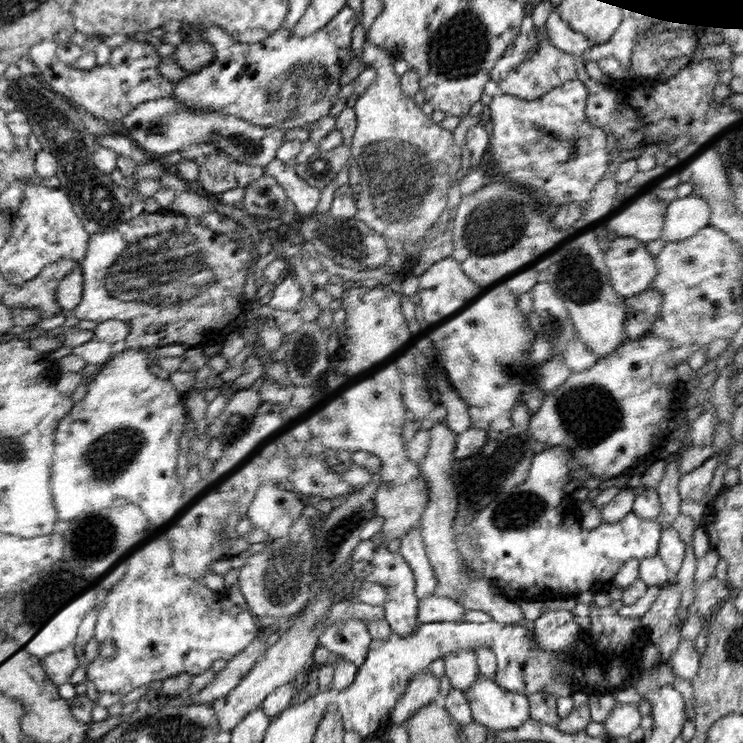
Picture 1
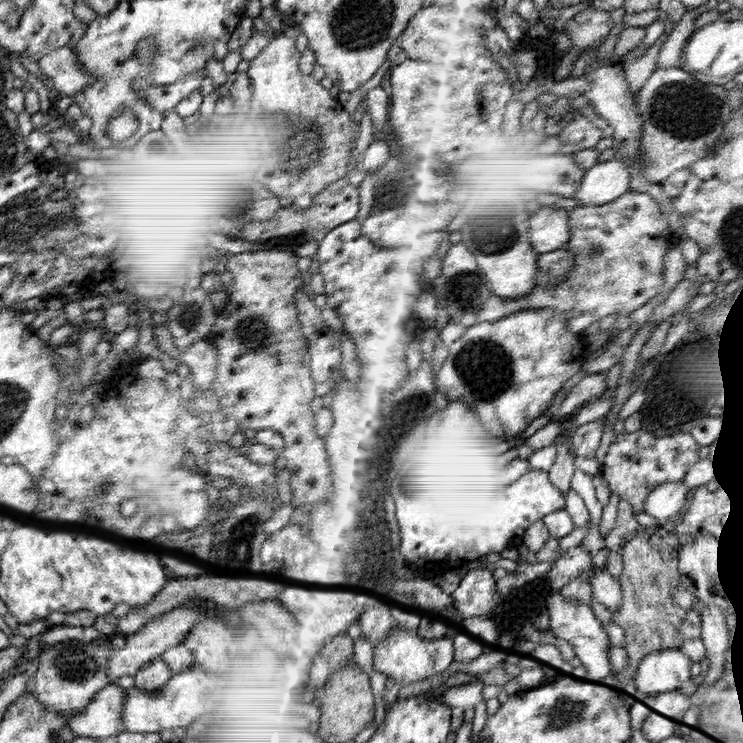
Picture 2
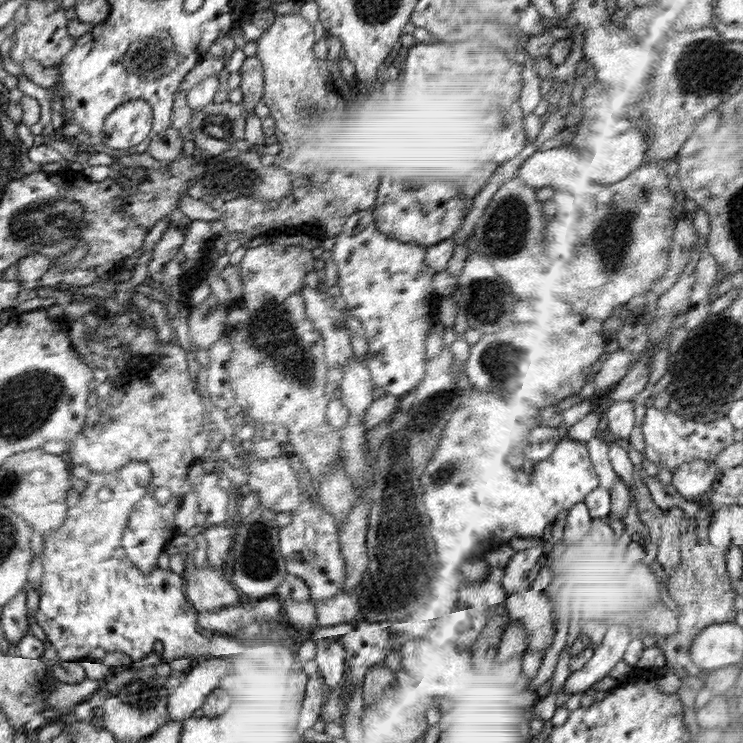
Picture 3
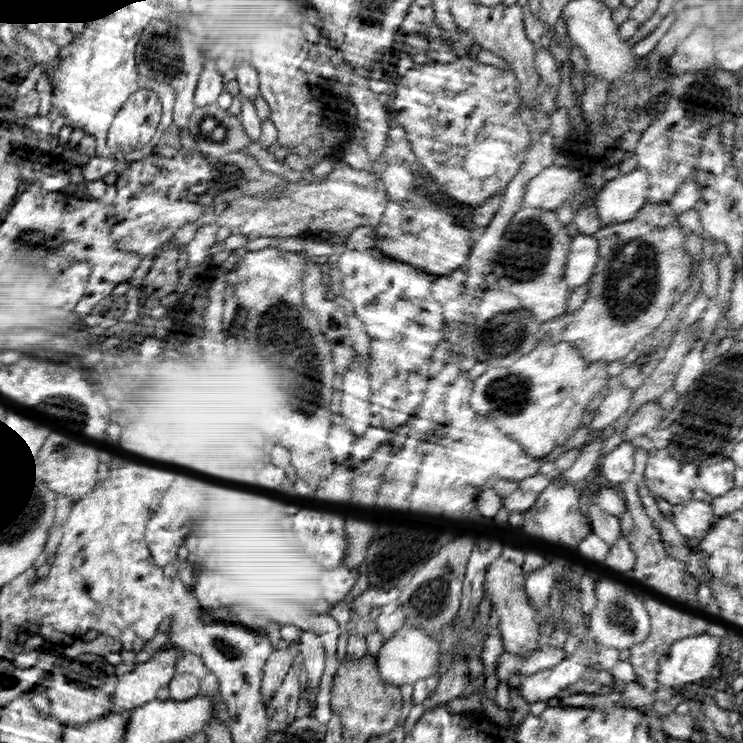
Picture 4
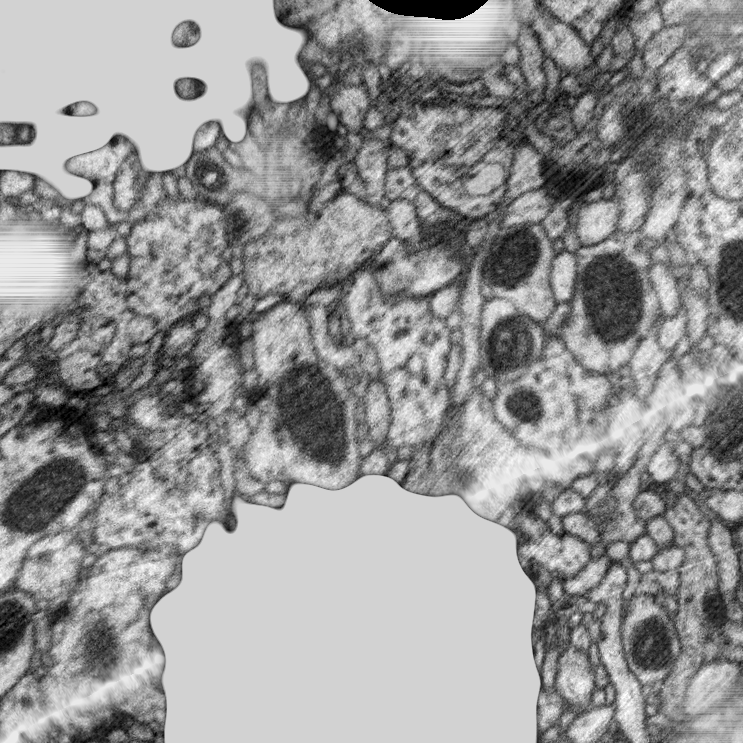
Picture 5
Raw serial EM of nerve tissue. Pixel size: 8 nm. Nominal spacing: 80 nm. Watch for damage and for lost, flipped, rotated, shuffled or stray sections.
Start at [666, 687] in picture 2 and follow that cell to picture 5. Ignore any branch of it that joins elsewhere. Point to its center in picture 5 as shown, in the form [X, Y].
[715, 682]

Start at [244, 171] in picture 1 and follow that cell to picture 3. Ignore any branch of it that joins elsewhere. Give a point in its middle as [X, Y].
[94, 84]

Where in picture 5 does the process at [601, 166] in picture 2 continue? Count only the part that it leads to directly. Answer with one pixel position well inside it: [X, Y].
[598, 219]

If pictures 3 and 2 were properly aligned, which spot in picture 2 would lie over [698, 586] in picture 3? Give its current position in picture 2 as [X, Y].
[635, 612]

